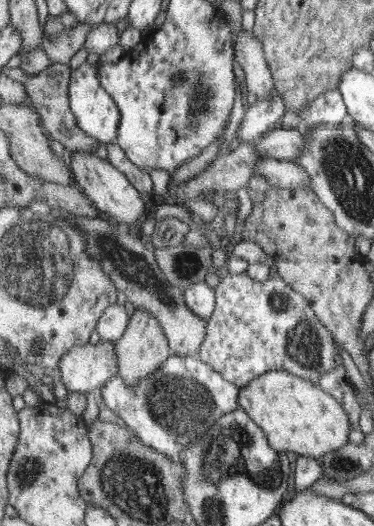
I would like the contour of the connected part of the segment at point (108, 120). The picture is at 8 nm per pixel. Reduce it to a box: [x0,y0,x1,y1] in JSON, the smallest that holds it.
[69,62,122,146]

